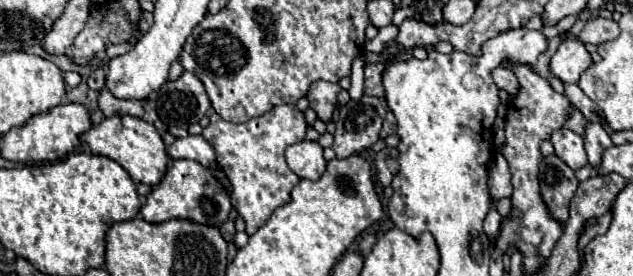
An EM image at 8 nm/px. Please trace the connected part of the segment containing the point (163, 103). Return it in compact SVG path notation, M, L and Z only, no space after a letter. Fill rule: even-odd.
M184 72L176 82L166 82L158 90L156 112L168 126L188 128L190 124L200 122L208 110L210 100L204 84L192 72Z

